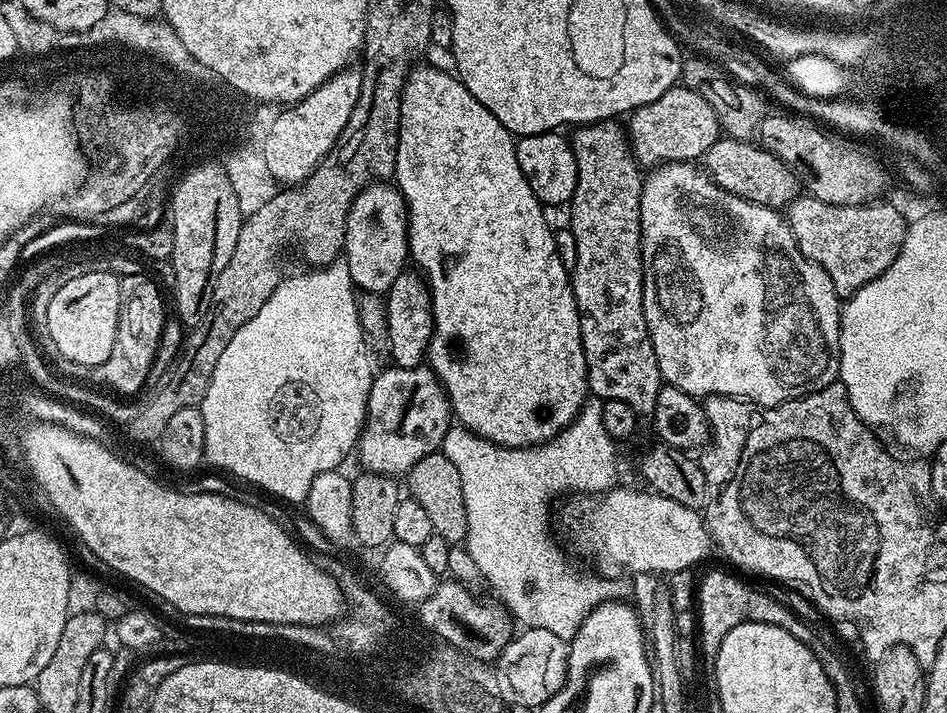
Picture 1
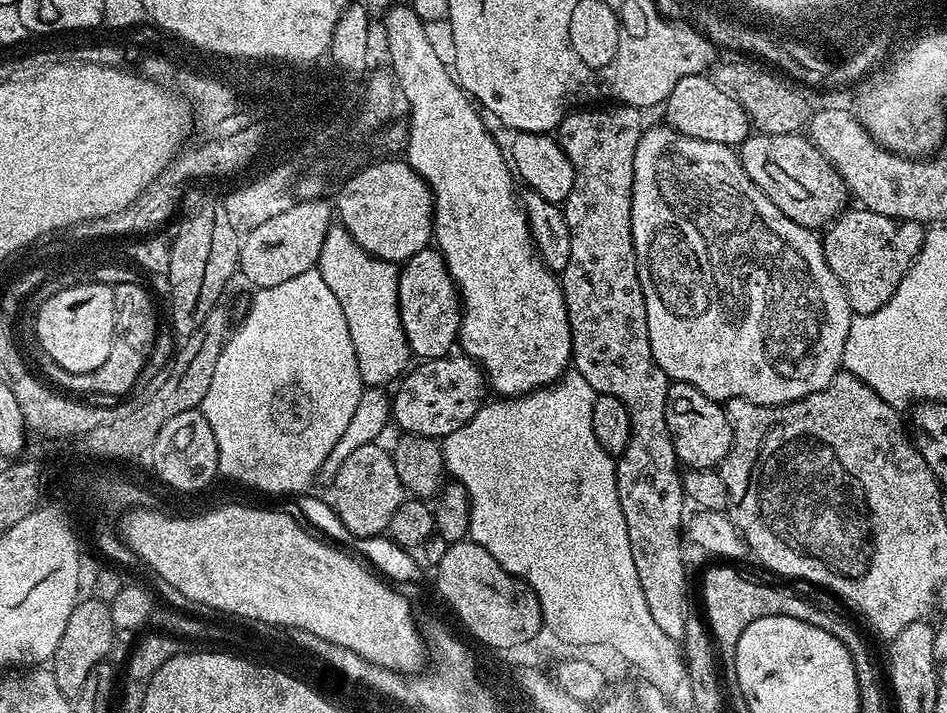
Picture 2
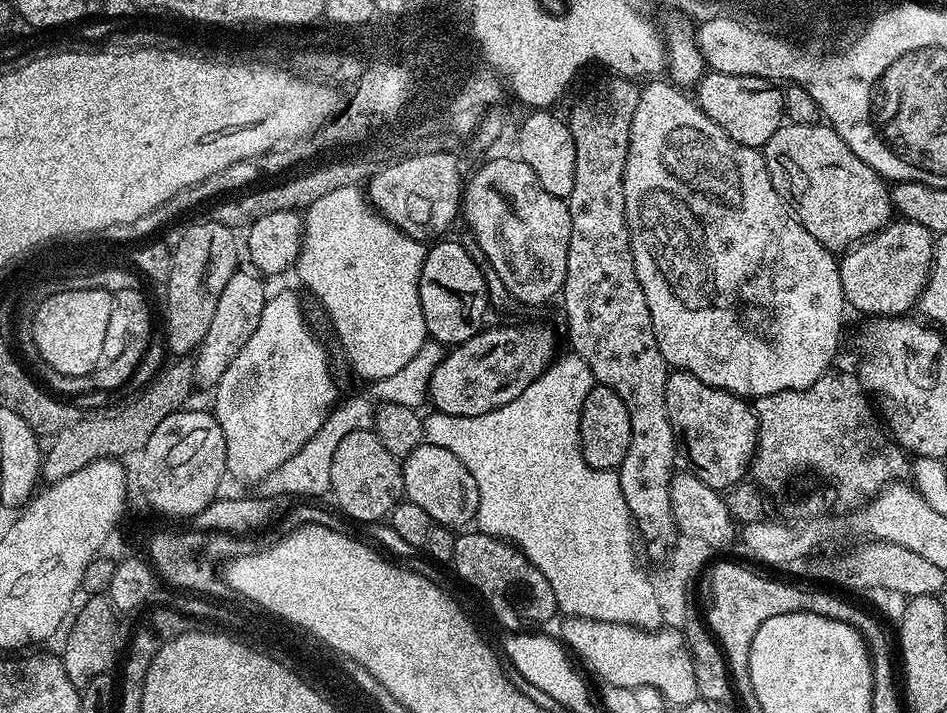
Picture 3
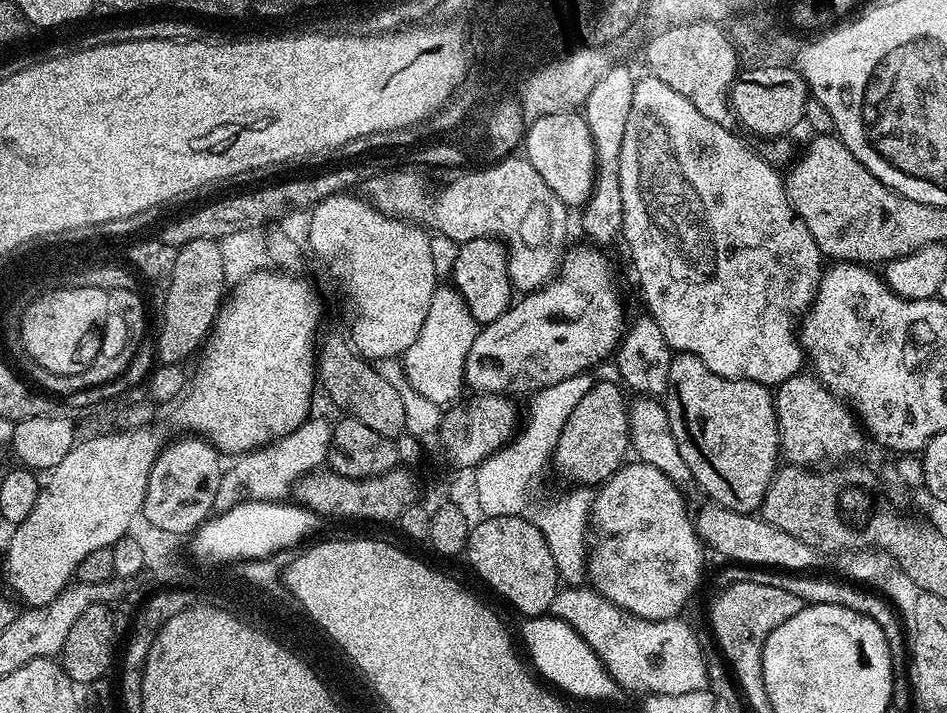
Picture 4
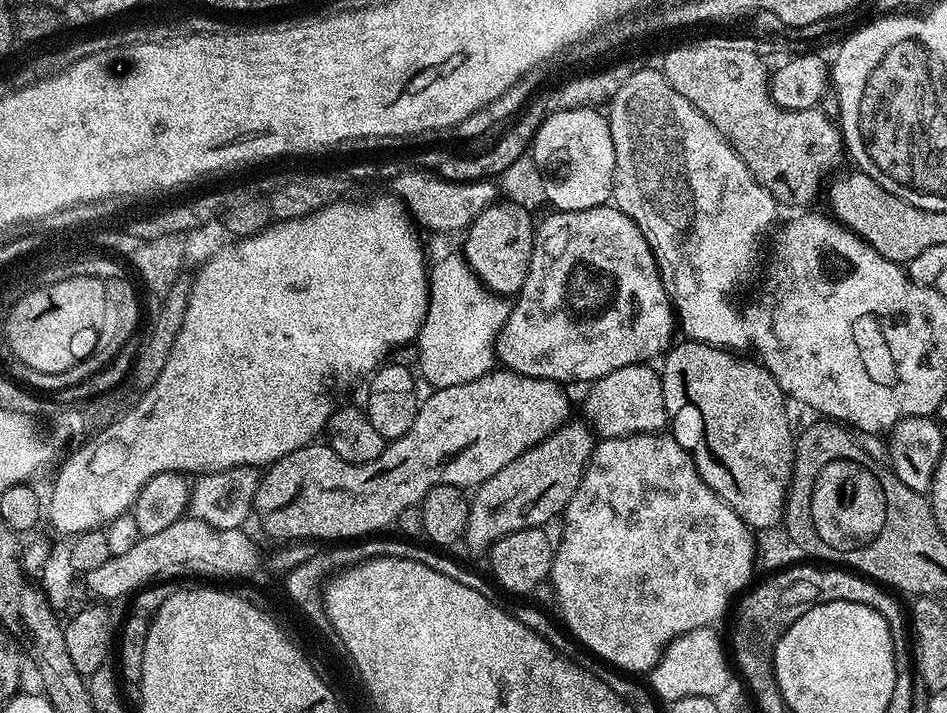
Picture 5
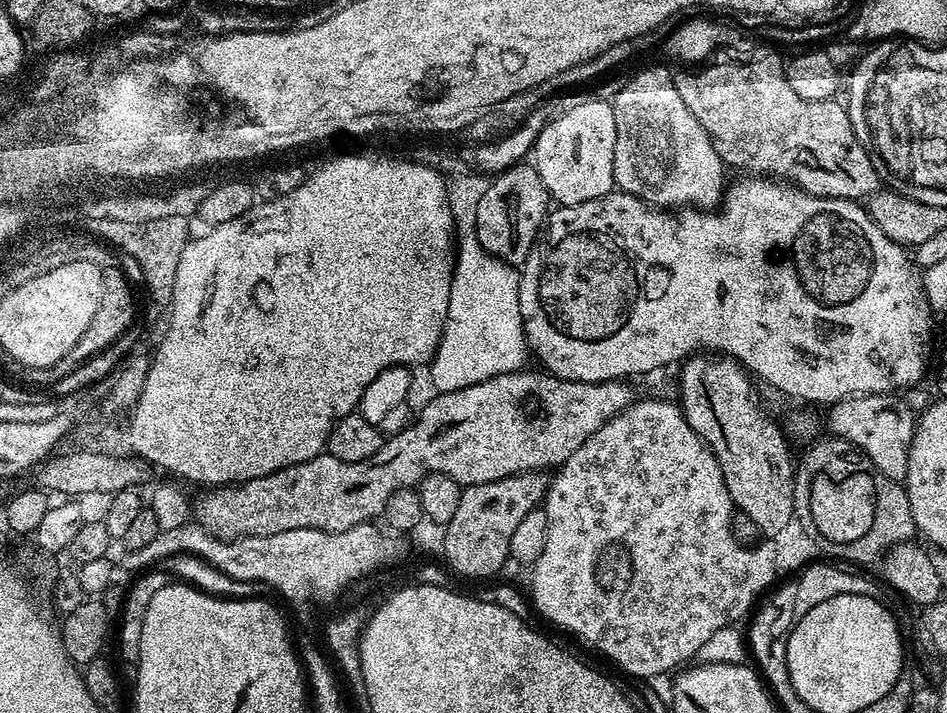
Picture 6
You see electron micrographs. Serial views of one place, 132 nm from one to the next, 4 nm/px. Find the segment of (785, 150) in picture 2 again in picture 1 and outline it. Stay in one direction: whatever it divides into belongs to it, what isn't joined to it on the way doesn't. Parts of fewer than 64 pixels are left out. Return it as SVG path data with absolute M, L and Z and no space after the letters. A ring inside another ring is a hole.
M731 138L716 140L714 146L706 150L702 158L702 167L715 184L722 186L730 194L741 196L744 200L767 208L783 209L798 195L796 173L786 167L777 156L767 152L765 148L746 140Z

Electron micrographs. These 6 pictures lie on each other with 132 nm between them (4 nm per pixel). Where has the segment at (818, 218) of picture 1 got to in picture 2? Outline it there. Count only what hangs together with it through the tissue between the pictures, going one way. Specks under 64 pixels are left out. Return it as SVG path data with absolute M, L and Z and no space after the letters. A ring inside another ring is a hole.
M867 210L852 211L845 211L827 225L822 243L826 262L842 282L853 313L865 316L874 314L898 290L898 282L920 253L926 228L919 222L886 218Z

